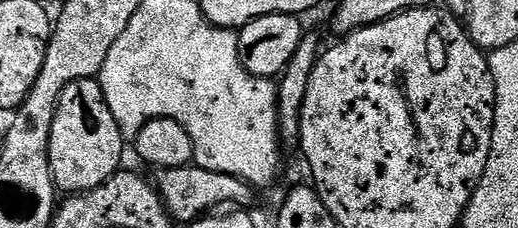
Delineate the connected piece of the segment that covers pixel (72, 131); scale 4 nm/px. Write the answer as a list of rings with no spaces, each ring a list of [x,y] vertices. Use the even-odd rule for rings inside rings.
[[[98,80],[69,83],[69,87],[65,87],[65,91],[59,96],[57,115],[53,119],[53,131],[49,139],[49,163],[56,186],[62,192],[64,189],[64,194],[74,195],[88,193],[93,187],[105,183],[114,173],[120,172],[119,160],[123,157],[123,145],[125,139],[113,119],[113,111],[109,111],[109,103],[105,103],[103,88]]]

